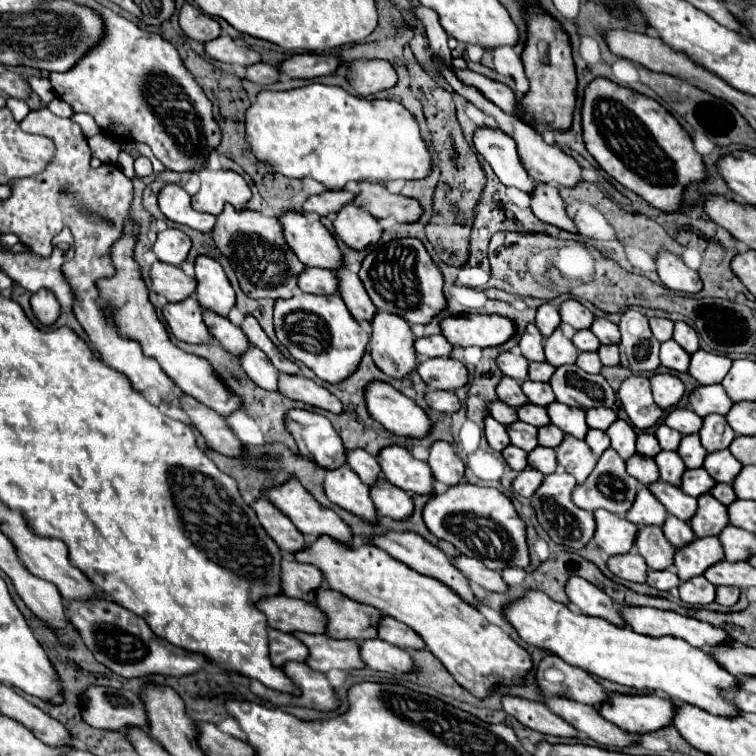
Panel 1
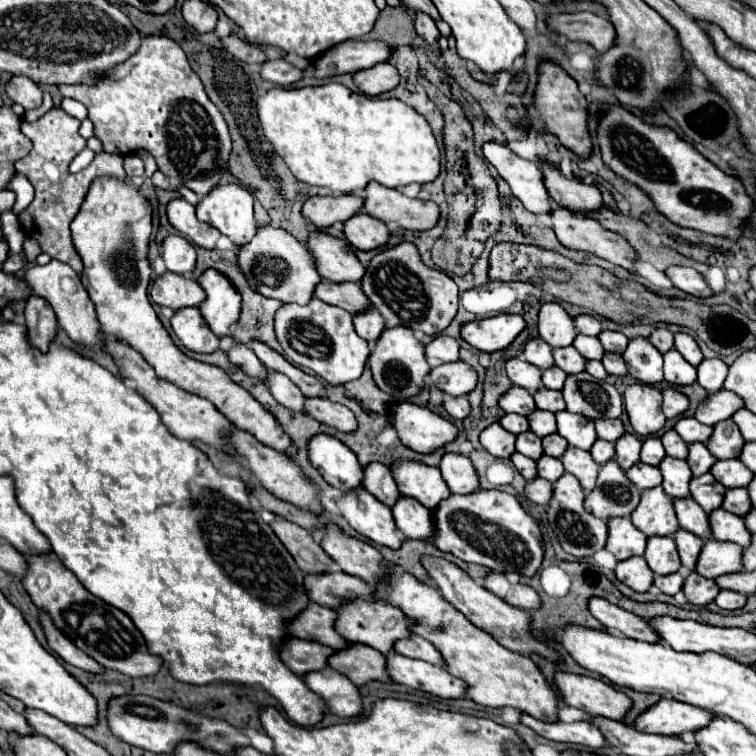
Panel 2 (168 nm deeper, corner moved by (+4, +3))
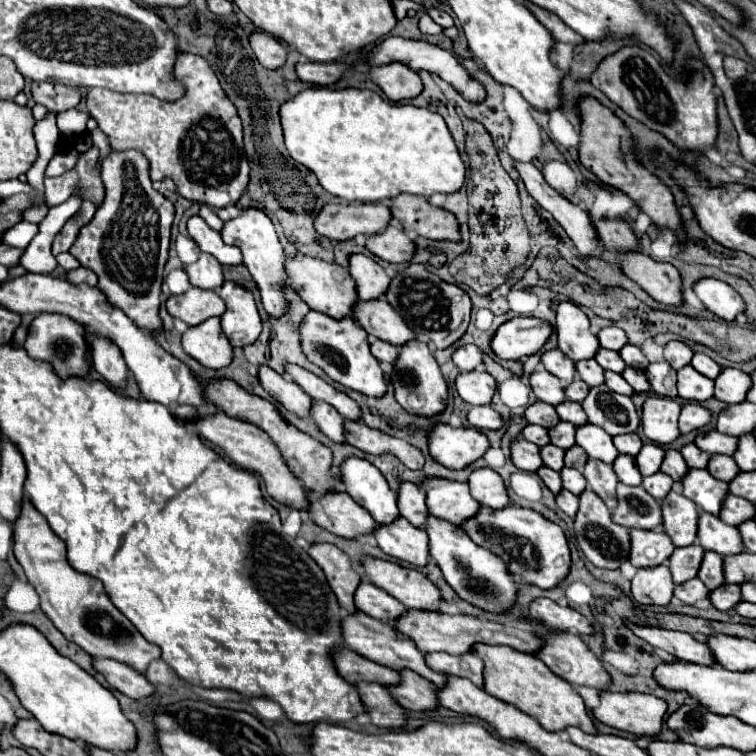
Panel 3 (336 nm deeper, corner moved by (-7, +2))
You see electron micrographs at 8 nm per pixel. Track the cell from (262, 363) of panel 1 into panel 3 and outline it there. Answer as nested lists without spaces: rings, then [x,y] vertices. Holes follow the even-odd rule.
[[[315,401],[313,409],[311,409],[311,417],[313,421],[319,425],[319,429],[335,443],[345,443],[345,427],[343,427],[343,417],[337,413],[337,409],[333,409],[331,405],[323,403],[323,401]]]

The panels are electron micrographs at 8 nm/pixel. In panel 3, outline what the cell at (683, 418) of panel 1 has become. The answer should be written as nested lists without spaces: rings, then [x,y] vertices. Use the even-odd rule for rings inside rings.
[[[707,431],[707,433],[699,433],[697,439],[695,439],[695,445],[709,453],[709,455],[733,455],[737,451],[737,439],[733,437],[727,437],[727,435],[721,435],[719,431]]]

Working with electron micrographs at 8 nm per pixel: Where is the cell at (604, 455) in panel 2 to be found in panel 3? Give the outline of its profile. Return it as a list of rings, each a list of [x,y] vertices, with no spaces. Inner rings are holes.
[[[619,455],[619,457],[615,459],[613,469],[615,469],[615,473],[617,473],[617,477],[619,477],[619,481],[621,481],[621,483],[625,483],[625,485],[633,485],[633,487],[641,485],[643,475],[639,473],[637,463],[635,463],[635,459],[633,459],[633,457]]]

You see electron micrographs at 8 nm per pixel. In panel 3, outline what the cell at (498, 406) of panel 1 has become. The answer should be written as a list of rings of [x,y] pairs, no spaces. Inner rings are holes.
[[[527,425],[527,427],[523,429],[523,439],[535,443],[537,447],[545,447],[545,445],[551,443],[551,441],[549,441],[549,435],[547,435],[547,429],[543,429],[543,427],[539,427],[539,425]]]

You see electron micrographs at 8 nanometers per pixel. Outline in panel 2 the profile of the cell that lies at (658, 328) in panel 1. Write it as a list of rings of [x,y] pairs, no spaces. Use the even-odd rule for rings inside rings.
[[[654,328],[654,332],[650,334],[650,342],[660,350],[660,352],[668,352],[670,348],[674,348],[672,344],[674,334],[668,328]]]

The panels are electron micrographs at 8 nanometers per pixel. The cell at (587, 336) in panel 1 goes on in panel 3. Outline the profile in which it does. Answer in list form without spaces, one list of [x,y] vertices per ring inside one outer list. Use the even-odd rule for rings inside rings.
[[[599,349],[595,361],[607,369],[607,371],[613,371],[613,373],[623,373],[625,371],[625,361],[619,357],[619,353],[611,353],[609,349]]]

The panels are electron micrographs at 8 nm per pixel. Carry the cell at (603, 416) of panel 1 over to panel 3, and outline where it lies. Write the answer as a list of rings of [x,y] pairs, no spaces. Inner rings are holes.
[[[629,433],[629,435],[623,435],[623,437],[615,437],[613,443],[619,449],[619,453],[631,455],[631,457],[637,457],[637,453],[643,447],[643,443],[641,443],[641,439],[639,439],[637,433]]]

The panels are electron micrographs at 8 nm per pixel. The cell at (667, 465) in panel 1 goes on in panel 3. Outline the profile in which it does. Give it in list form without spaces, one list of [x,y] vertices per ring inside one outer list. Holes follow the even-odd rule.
[[[689,469],[685,481],[681,481],[683,495],[695,501],[705,513],[719,515],[721,505],[729,493],[729,485],[725,481],[715,479],[707,469]]]

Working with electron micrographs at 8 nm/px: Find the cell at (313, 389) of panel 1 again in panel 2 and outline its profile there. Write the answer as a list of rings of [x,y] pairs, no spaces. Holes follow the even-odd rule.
[[[320,396],[306,398],[304,410],[312,418],[316,418],[316,420],[328,424],[328,426],[334,426],[334,428],[338,428],[342,432],[352,432],[358,426],[354,414],[344,404],[330,402],[328,398],[320,398]]]

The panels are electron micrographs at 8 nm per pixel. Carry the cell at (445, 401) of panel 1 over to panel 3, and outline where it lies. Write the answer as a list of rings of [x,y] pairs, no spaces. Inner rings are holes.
[[[491,405],[473,407],[467,419],[475,429],[501,429],[503,427],[503,417]]]

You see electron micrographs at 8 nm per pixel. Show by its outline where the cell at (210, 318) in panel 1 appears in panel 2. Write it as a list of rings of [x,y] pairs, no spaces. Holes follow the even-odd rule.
[[[234,342],[232,348],[226,352],[228,360],[236,366],[240,366],[244,372],[248,372],[248,376],[256,376],[260,380],[264,380],[264,366],[260,364],[260,360],[256,358],[256,354],[240,342]]]

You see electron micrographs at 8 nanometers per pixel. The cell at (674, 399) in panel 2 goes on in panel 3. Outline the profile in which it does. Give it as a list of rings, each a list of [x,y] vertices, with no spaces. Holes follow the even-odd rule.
[[[685,403],[681,409],[681,415],[679,415],[679,431],[683,435],[691,433],[691,431],[699,431],[711,423],[711,417],[713,417],[713,413],[709,409],[705,409],[703,405]]]

